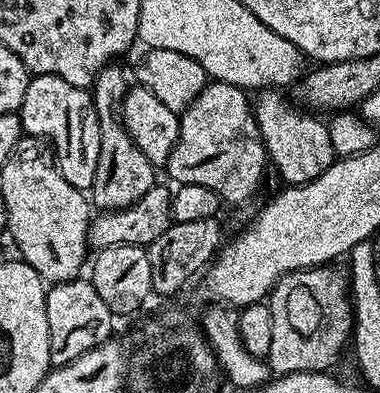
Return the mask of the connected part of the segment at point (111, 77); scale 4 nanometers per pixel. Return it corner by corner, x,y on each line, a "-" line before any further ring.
113,62
102,69
96,75
96,82
90,89
92,101
96,107
96,117
100,123
98,170
94,170
90,200
100,210
125,208
138,202
138,198
142,198
142,194
146,194
146,190
150,190
158,180
158,176
152,173
155,172
154,166
148,161
146,154
138,150
134,138
130,138
124,121
120,118
120,106
124,102
124,95
129,90
130,81
118,65
119,63

